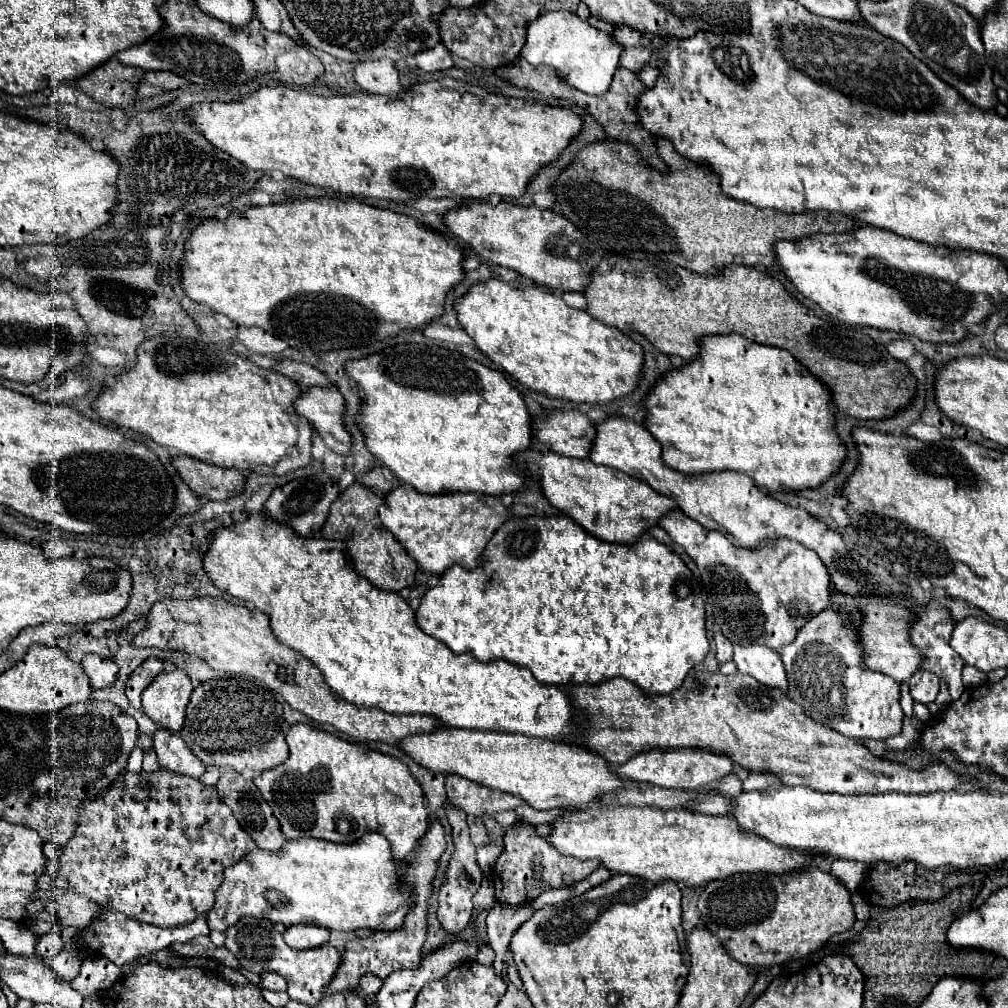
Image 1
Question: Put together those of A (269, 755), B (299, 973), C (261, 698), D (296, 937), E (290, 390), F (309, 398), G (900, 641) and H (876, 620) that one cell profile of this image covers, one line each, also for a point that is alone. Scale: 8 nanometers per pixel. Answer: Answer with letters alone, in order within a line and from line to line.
A C
B
D
E
F
G H

